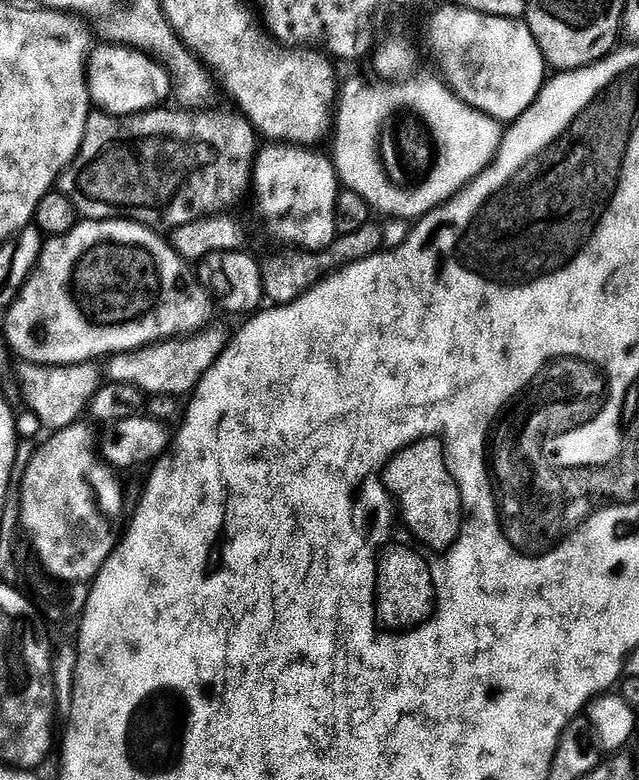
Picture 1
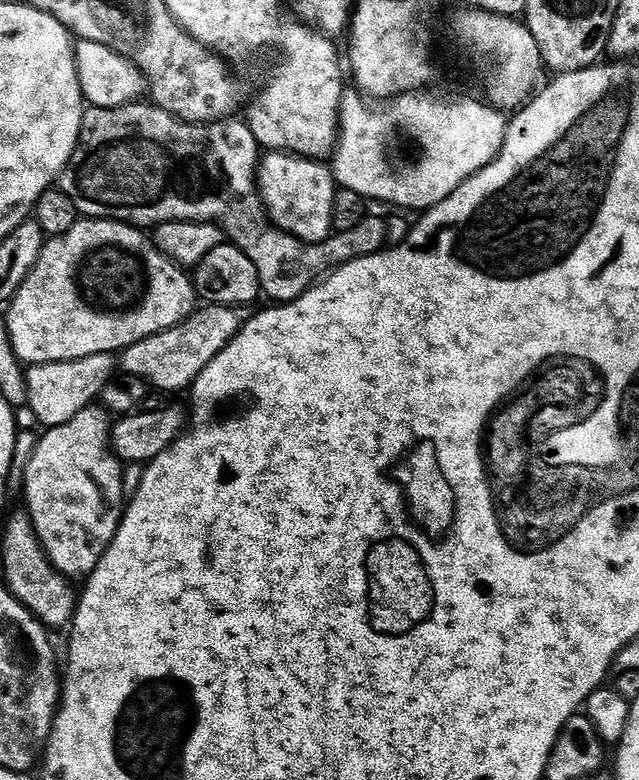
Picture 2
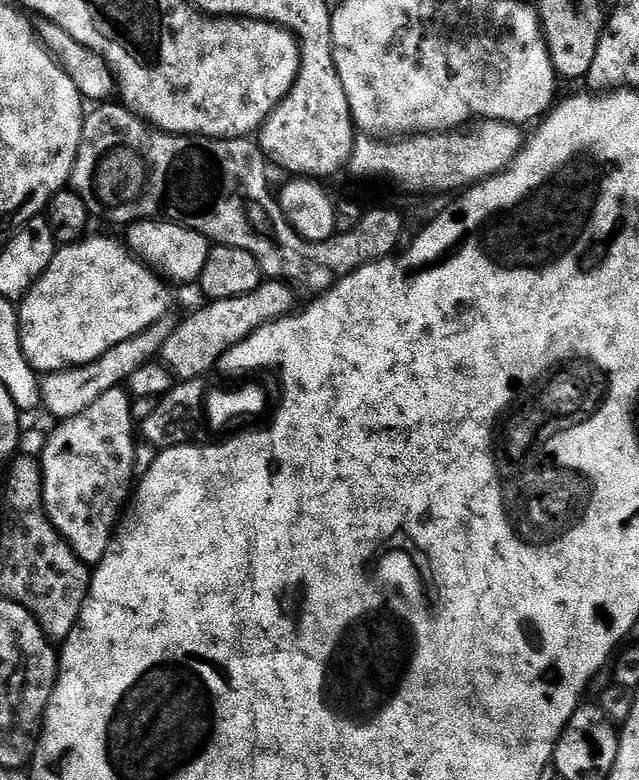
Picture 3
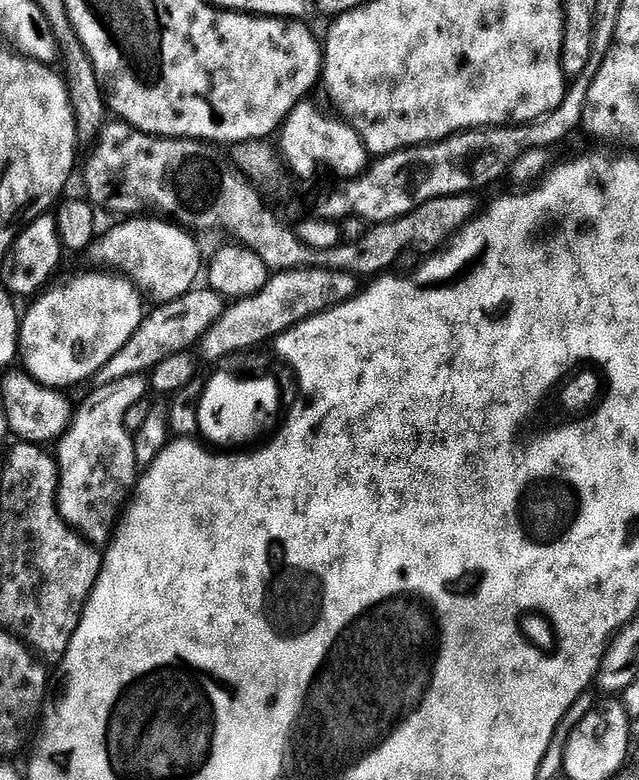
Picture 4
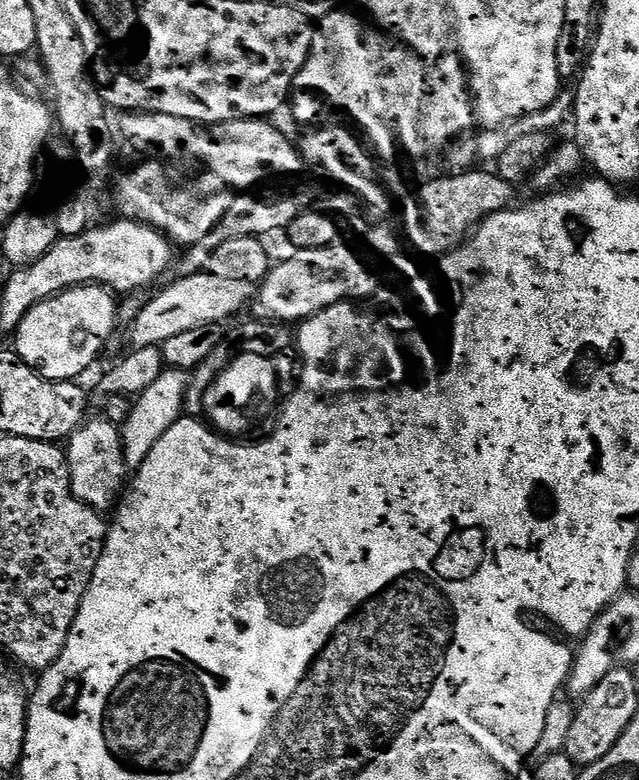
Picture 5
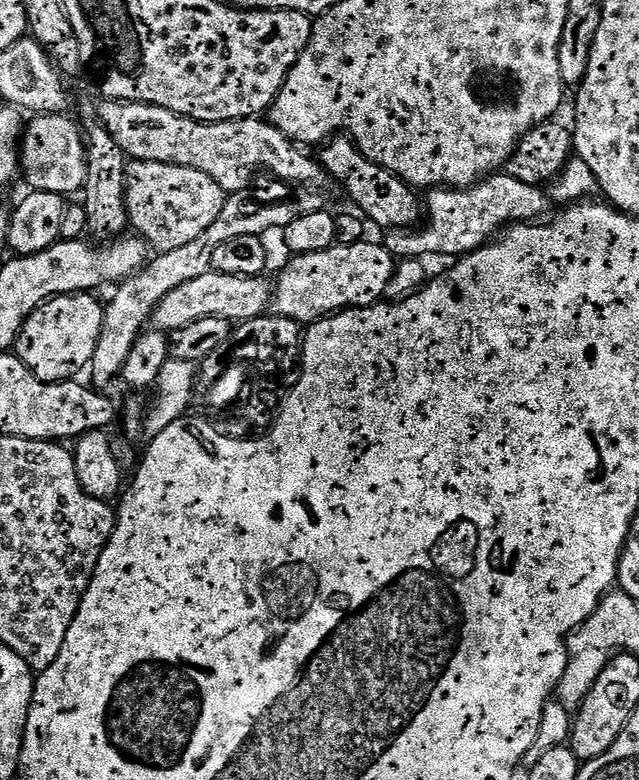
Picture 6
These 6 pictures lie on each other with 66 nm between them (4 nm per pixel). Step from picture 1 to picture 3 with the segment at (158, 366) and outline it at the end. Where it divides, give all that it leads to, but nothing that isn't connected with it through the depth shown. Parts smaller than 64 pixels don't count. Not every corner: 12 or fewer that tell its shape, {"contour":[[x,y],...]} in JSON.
{"contour":[[285,281],[205,303],[160,347],[177,381],[297,307]]}

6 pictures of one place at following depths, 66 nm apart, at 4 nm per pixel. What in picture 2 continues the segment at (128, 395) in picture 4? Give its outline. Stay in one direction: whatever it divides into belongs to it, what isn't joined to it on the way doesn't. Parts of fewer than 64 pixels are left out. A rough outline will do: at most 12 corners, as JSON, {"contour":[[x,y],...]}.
{"contour":[[103,407],[47,429],[23,507],[50,562],[91,576],[120,529]]}

